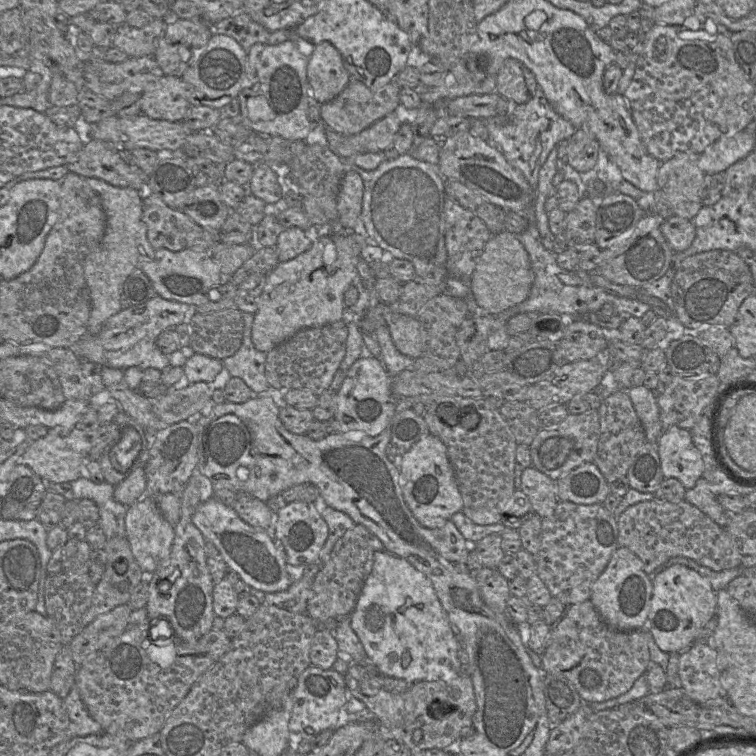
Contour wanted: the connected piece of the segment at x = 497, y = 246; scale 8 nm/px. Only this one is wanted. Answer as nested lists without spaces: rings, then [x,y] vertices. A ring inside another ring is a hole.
[[[509,231],[492,234],[472,274],[471,295],[490,314],[498,314],[523,302],[534,280],[529,255],[517,235]]]

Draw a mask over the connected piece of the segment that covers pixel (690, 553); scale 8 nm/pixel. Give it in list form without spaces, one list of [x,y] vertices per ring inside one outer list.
[[[653,499],[633,504],[617,517],[617,527],[618,545],[628,548],[639,557],[643,564],[643,570],[648,575],[670,558],[676,556],[690,558],[714,571],[741,566],[742,554],[730,534],[685,499],[677,503]]]

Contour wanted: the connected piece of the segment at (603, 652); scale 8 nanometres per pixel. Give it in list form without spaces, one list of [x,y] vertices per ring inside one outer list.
[[[591,600],[570,605],[565,616],[551,627],[547,648],[541,655],[542,670],[568,679],[584,703],[616,698],[647,671],[650,653],[646,631],[645,627],[643,631],[626,635],[607,629],[598,619]]]

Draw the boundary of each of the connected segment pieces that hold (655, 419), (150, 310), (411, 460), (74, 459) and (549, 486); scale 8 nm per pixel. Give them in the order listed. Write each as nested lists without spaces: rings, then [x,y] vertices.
[[[642,385],[629,389],[627,393],[644,429],[646,441],[657,443],[663,428],[653,391]]]
[[[156,295],[143,305],[121,309],[106,321],[98,334],[87,334],[69,348],[82,359],[101,367],[125,370],[136,366],[141,370],[155,368],[165,371],[171,367],[169,357],[158,348],[157,337],[163,331],[184,323],[189,307],[189,304],[167,300]]]
[[[428,433],[417,441],[400,459],[400,487],[404,500],[417,521],[424,527],[443,527],[451,517],[462,511],[463,500],[444,443]]]
[[[55,426],[48,433],[30,443],[21,456],[21,463],[28,466],[42,480],[54,483],[72,482],[81,477],[81,465],[88,461],[91,448],[89,437],[77,427]]]
[[[530,466],[522,472],[520,489],[526,494],[534,513],[540,518],[554,515],[558,504],[556,481]]]

